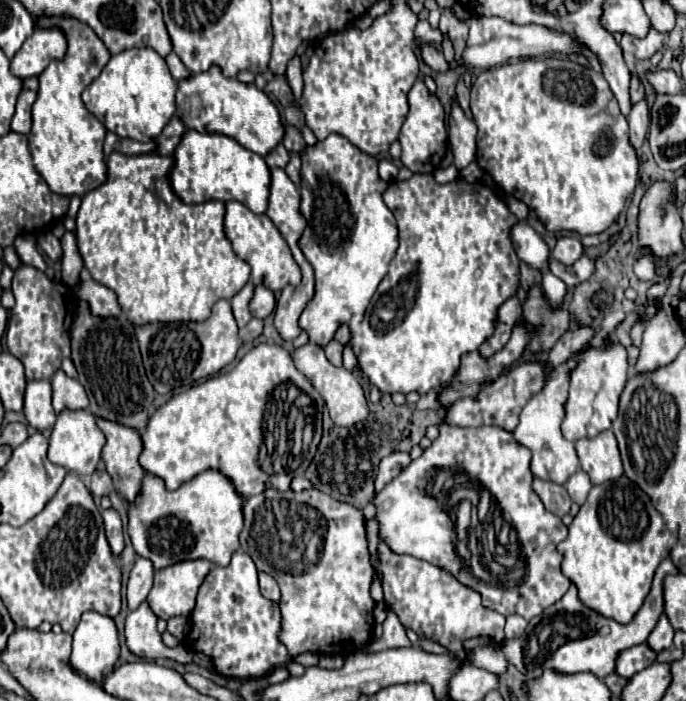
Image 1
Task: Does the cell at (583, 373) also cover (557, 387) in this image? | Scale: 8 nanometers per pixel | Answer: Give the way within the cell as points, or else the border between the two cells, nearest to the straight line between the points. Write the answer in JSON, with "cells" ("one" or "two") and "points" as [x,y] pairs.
{"cells":"two","points":[[574,357],[575,365],[568,370],[569,392],[564,404],[565,418],[561,431],[566,440],[575,442]]}

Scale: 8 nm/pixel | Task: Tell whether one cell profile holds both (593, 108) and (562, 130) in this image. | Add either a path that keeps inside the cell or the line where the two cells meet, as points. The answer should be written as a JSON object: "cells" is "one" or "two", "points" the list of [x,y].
{"cells":"one","points":[[574,119]]}

